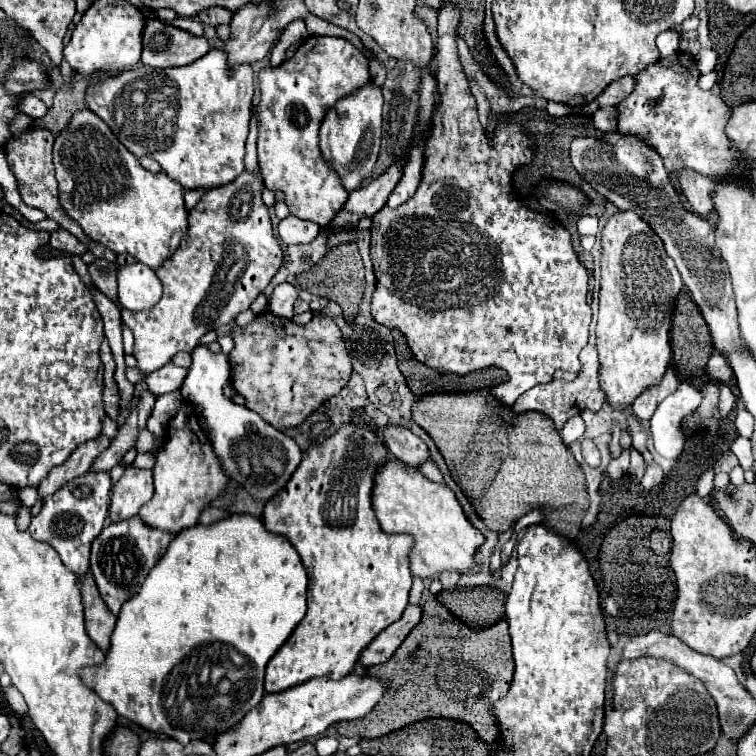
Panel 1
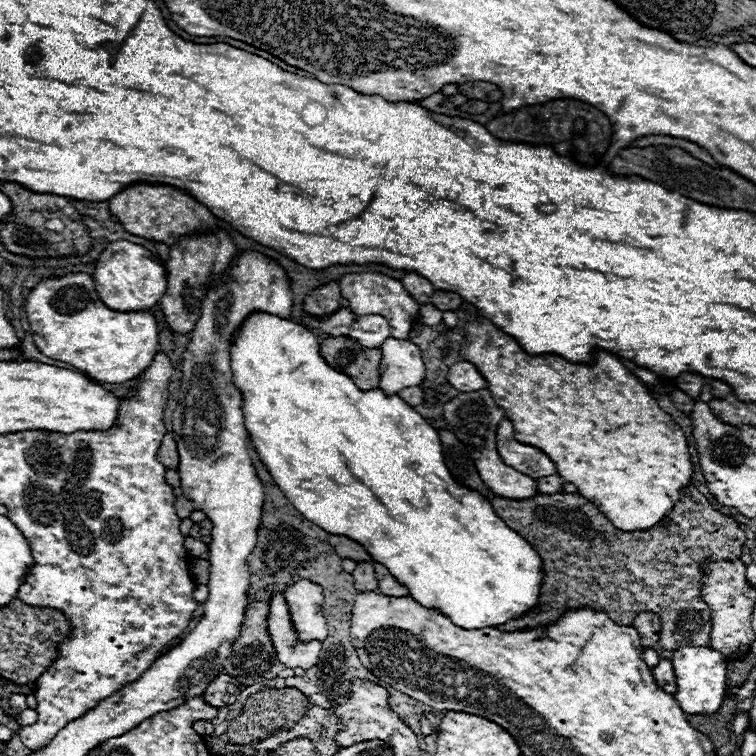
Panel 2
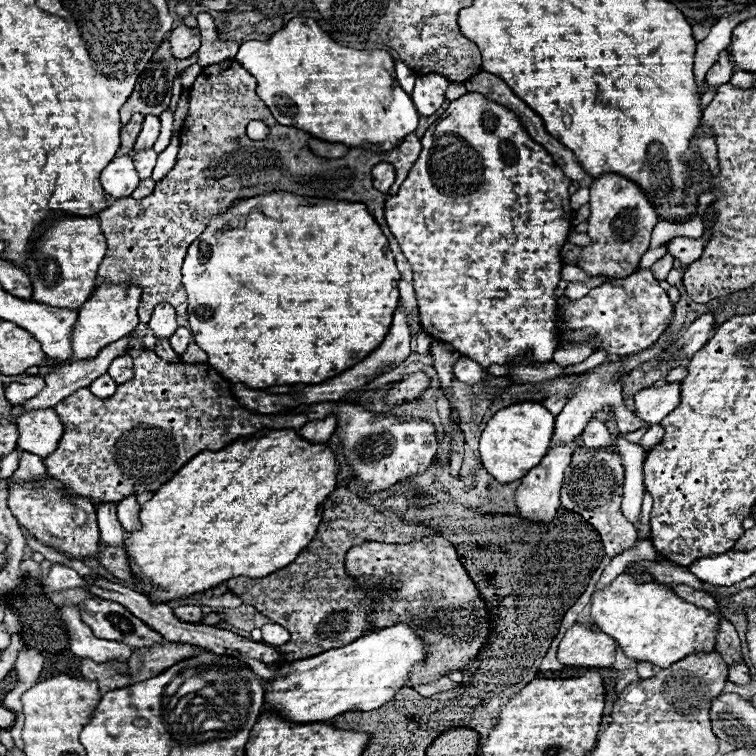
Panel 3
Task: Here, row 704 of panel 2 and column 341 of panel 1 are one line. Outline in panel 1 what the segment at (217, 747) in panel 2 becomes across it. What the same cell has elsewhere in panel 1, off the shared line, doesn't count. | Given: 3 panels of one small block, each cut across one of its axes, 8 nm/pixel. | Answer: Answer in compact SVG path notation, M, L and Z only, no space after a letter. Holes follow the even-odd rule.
M356 242L340 244L328 250L326 256L320 258L320 262L316 262L308 272L298 274L296 282L298 282L298 288L340 304L340 308L344 310L344 318L352 320L358 312L358 304L362 298L362 286L364 286L364 268L360 266L360 254L358 254Z

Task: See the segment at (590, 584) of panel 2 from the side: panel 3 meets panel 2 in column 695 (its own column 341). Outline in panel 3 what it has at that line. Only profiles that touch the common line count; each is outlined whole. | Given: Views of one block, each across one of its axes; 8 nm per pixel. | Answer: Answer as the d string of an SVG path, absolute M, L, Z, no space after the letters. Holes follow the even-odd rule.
M336 488L324 502L322 524L314 536L314 542L292 564L264 578L236 576L226 584L230 592L238 594L244 600L244 604L254 606L258 612L272 618L276 624L282 624L292 634L284 646L278 646L278 652L288 654L290 660L310 658L330 648L350 644L370 632L372 628L366 620L370 614L370 606L374 606L380 596L388 592L384 584L378 584L372 590L360 586L344 570L346 552L366 540L410 544L432 536L438 536L436 528L422 522L408 524L392 510L380 512L368 500L358 498L352 490Z

